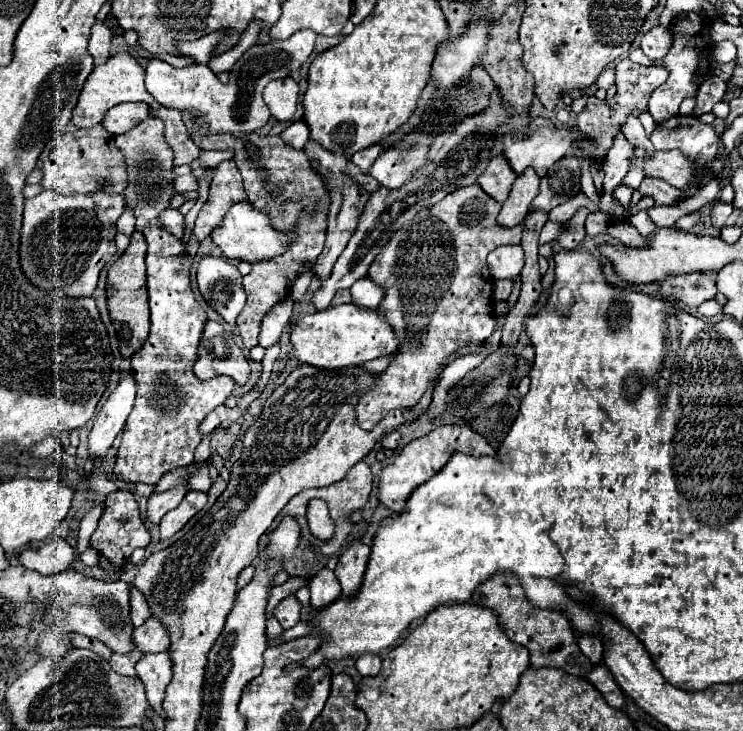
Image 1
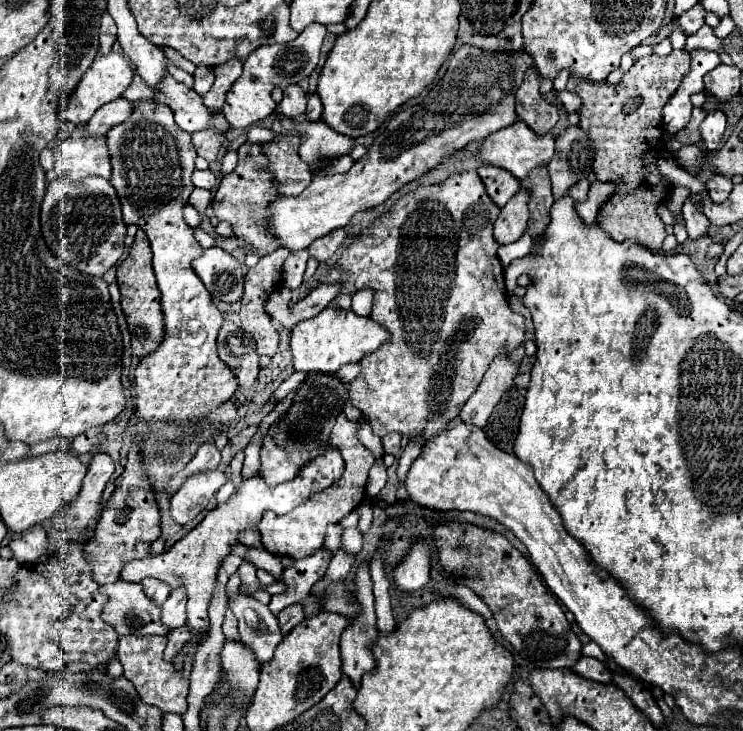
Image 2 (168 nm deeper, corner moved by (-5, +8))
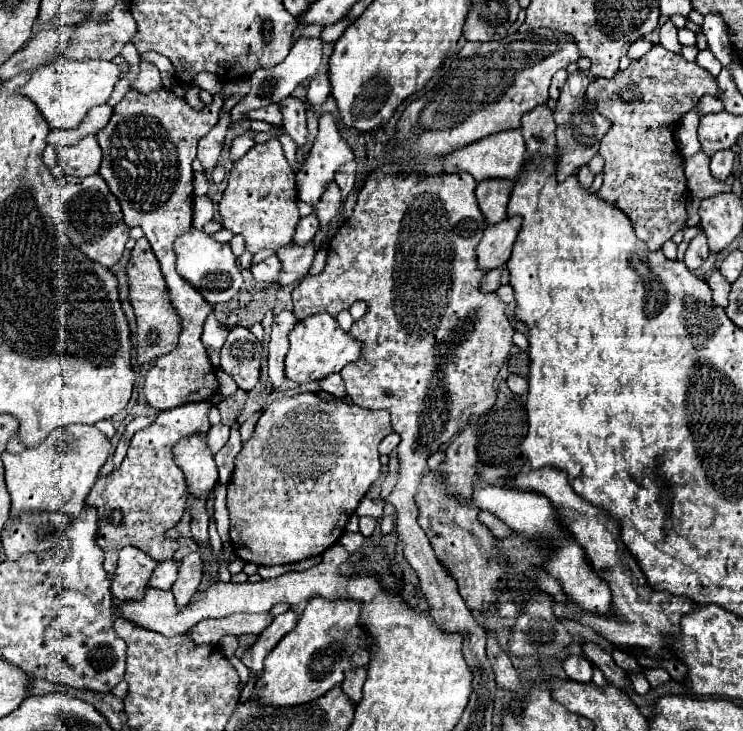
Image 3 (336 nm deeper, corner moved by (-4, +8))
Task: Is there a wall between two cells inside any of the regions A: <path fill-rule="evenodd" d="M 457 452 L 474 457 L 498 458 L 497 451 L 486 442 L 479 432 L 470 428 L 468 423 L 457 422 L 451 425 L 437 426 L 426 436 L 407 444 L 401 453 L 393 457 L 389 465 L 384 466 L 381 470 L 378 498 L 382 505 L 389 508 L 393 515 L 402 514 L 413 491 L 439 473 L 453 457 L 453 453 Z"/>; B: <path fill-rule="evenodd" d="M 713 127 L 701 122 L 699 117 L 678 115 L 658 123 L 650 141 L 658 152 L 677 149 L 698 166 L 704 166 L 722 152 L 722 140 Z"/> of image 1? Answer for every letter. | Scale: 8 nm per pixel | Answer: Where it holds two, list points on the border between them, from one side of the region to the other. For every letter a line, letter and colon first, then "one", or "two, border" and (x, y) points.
A: one
B: one

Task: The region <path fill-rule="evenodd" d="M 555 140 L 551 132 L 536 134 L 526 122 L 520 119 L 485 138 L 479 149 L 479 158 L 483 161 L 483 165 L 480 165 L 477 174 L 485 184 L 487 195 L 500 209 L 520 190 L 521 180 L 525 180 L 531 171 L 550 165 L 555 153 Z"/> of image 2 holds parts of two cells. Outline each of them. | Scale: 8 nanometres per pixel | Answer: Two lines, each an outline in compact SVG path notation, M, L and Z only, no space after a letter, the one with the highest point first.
M516 119L506 128L489 134L479 149L479 158L486 164L493 164L512 173L518 180L525 180L538 167L548 167L555 153L555 136L551 132L536 134L526 122Z
M493 164L480 165L477 170L482 183L485 184L487 195L500 209L510 201L510 198L520 190L520 180L512 173Z

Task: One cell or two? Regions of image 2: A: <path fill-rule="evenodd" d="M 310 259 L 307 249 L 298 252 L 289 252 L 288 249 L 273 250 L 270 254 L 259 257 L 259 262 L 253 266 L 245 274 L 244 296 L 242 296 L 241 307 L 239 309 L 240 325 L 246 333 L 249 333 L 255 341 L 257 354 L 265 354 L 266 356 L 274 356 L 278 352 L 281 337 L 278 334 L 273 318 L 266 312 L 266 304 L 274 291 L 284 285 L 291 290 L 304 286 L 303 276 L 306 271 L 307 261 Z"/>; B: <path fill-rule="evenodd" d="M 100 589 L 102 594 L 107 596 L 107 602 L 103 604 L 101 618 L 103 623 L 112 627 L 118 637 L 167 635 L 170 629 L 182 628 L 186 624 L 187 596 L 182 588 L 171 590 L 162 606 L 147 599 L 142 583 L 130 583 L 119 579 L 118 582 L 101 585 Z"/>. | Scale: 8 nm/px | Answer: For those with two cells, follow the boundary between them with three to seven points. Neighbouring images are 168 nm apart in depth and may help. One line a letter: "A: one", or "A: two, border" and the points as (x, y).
A: two, border (290, 252), (282, 267), (281, 284)
B: two, border (161, 606), (158, 620), (164, 626), (171, 628)

